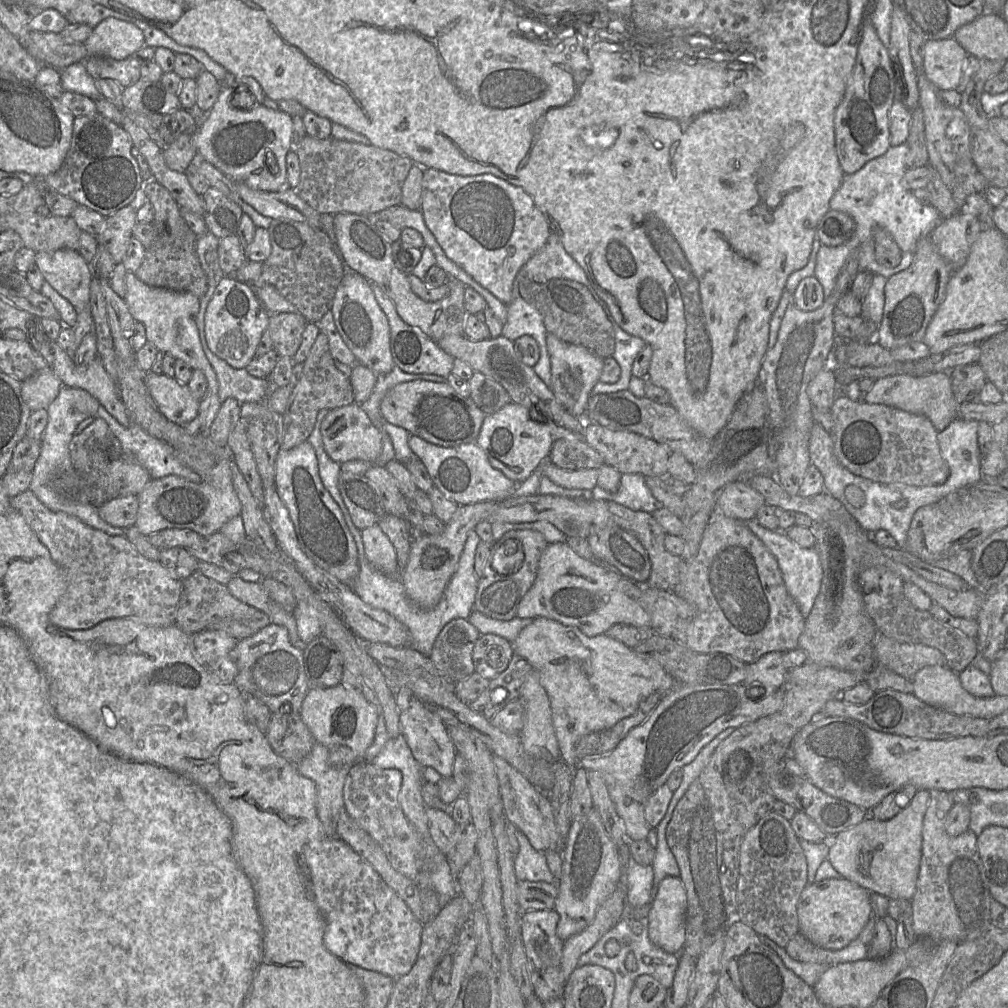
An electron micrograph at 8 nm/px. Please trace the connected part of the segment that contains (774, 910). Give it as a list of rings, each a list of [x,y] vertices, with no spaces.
[[[771,811],[744,836],[740,846],[737,919],[785,948],[799,933],[797,904],[807,882],[807,861],[790,820]]]

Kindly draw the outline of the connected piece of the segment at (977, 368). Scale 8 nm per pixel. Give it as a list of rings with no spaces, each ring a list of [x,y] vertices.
[[[979,363],[960,365],[948,372],[954,397],[960,405],[977,401],[977,397],[987,382],[986,375]]]

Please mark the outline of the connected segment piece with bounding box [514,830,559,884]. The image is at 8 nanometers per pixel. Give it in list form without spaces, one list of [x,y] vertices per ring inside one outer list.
[[[518,830],[519,852],[514,857],[514,871],[518,881],[544,881],[558,884],[549,870],[545,852],[535,850],[527,836]]]

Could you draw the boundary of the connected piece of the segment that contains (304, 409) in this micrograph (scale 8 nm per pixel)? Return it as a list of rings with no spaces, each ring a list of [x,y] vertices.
[[[320,331],[304,362],[302,377],[291,392],[283,414],[284,427],[281,449],[289,450],[307,441],[321,410],[332,410],[353,403],[355,401],[350,377],[337,368],[335,359],[330,352],[328,337]]]

